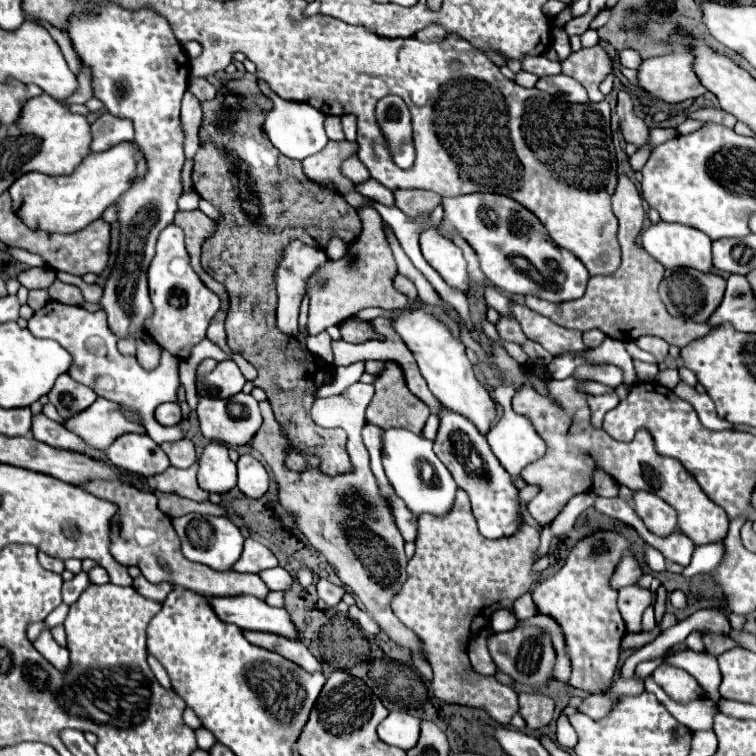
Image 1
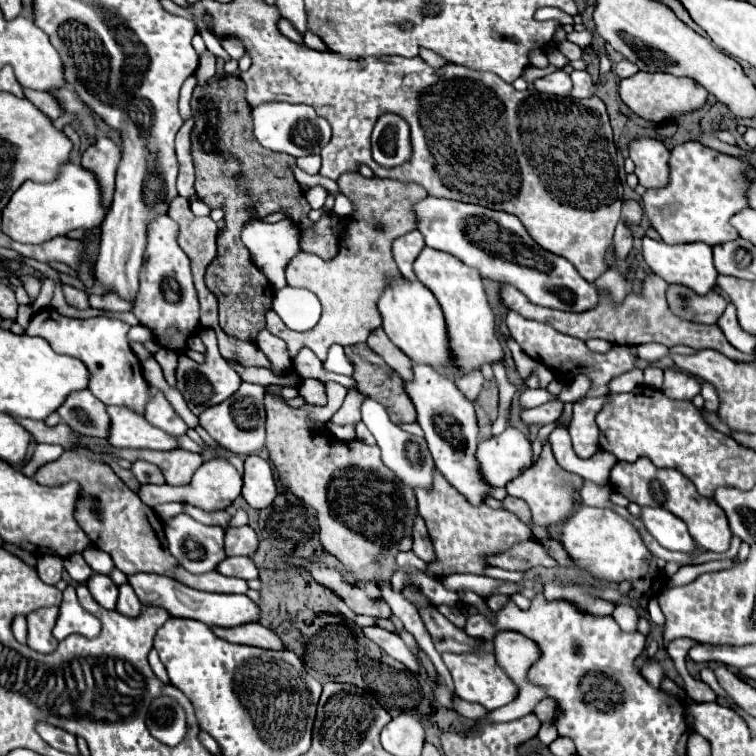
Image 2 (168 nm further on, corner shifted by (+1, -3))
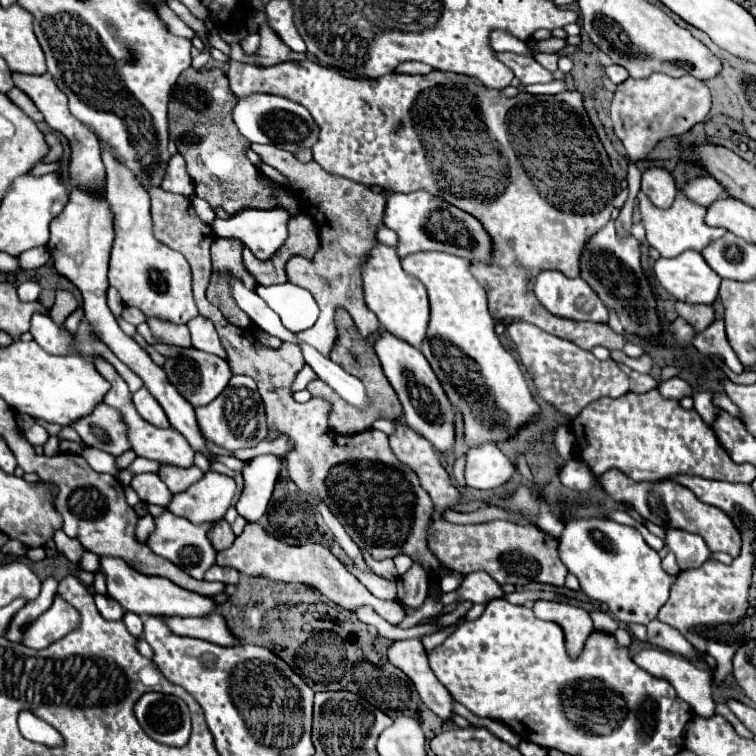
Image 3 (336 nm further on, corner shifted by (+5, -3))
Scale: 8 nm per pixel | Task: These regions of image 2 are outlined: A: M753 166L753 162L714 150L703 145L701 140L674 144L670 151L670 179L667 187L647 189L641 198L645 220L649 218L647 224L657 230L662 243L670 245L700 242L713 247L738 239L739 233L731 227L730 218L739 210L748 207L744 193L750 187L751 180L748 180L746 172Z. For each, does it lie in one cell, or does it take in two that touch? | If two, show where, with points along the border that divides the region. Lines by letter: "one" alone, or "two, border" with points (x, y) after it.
A: one

